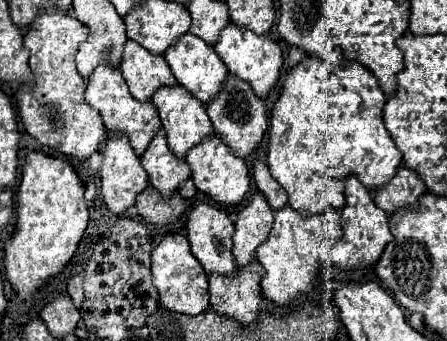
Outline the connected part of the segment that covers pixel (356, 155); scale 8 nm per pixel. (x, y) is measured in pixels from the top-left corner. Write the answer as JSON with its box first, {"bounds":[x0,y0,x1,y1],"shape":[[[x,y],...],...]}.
{"bounds":[268,48,402,214],"shape":[[[334,48],[332,53],[334,53],[334,64],[318,56],[306,56],[302,62],[298,62],[294,68],[288,70],[280,98],[276,100],[270,118],[270,134],[268,134],[270,174],[288,192],[288,204],[308,214],[320,214],[326,208],[340,208],[342,204],[346,204],[344,176],[356,174],[358,180],[364,186],[368,186],[368,190],[374,190],[380,184],[388,182],[402,162],[400,150],[396,148],[382,120],[386,94],[380,90],[378,80],[368,68],[362,68],[362,64],[348,62],[340,48]]]}

